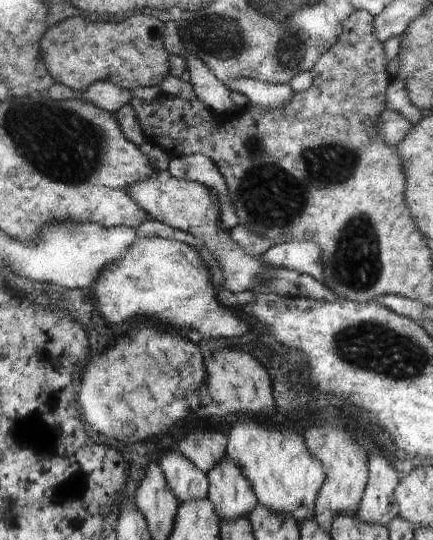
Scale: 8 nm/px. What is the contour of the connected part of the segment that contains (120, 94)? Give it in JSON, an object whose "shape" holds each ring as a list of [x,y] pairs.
{"shape":[[[100,81],[87,89],[87,92],[81,99],[99,106],[101,109],[117,114],[133,98],[131,91],[118,86],[115,82]]]}

